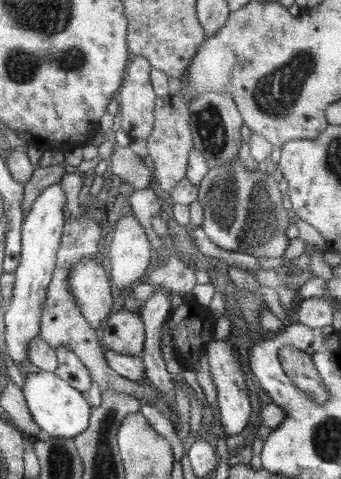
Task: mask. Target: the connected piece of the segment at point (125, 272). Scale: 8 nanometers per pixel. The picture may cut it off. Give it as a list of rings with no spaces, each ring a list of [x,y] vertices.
[[[126,215],[118,219],[109,256],[112,283],[118,285],[121,291],[140,283],[150,265],[152,251],[149,235],[136,216]]]

